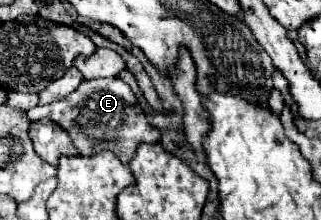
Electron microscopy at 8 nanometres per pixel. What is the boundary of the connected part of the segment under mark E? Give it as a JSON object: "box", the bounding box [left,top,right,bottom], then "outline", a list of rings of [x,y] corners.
{"box":[27,77,159,163],"outline":[[[119,77],[83,81],[77,87],[77,91],[73,91],[65,99],[29,109],[27,117],[31,121],[49,117],[51,121],[59,123],[59,127],[63,127],[71,135],[81,155],[95,155],[99,151],[109,149],[121,159],[121,163],[129,163],[133,159],[137,145],[143,143],[143,133],[145,133],[145,143],[159,141],[159,131],[147,123],[133,91],[129,91],[127,83]]]}

